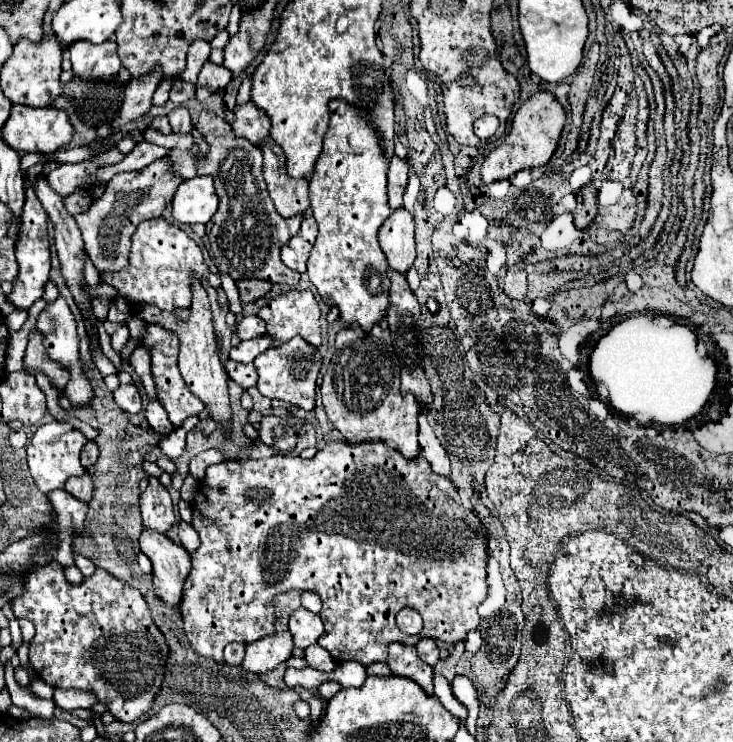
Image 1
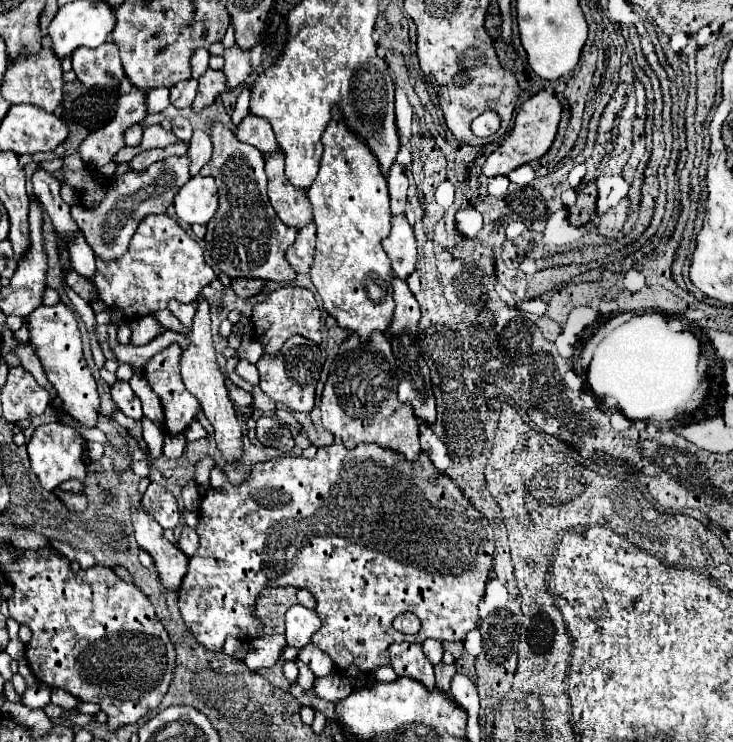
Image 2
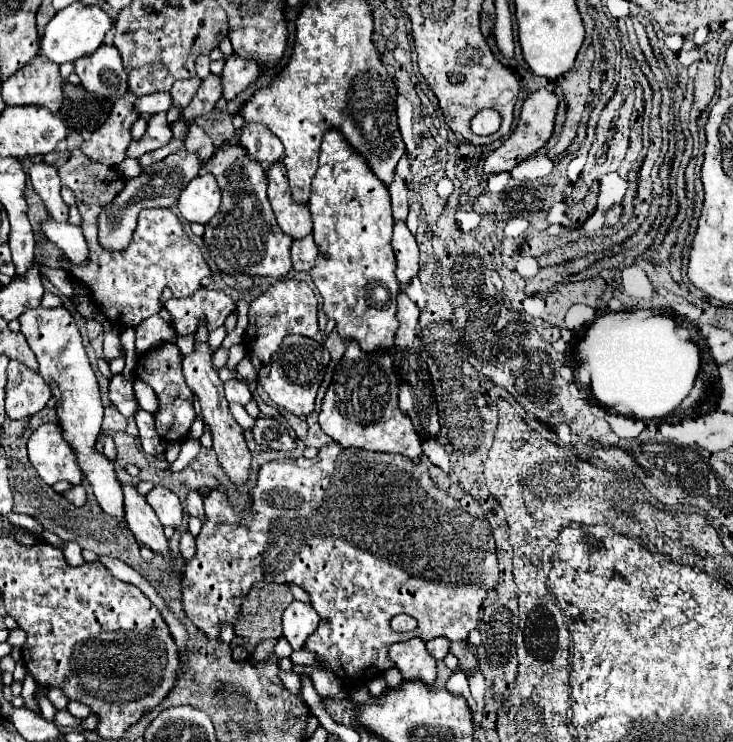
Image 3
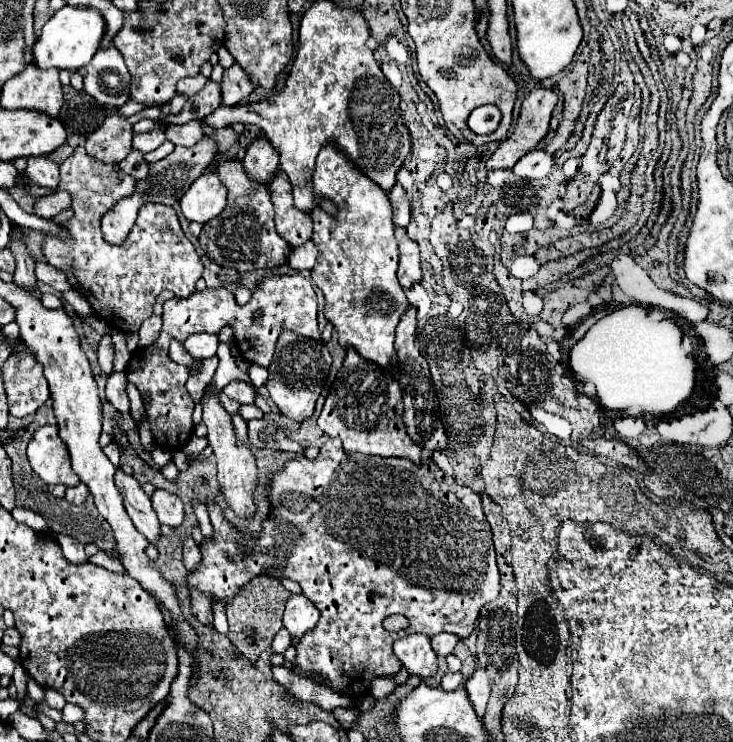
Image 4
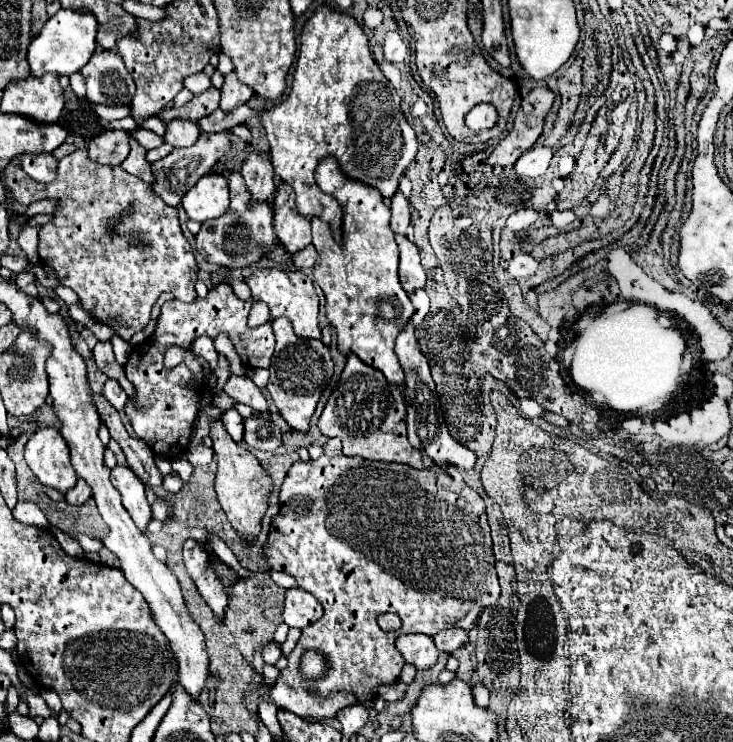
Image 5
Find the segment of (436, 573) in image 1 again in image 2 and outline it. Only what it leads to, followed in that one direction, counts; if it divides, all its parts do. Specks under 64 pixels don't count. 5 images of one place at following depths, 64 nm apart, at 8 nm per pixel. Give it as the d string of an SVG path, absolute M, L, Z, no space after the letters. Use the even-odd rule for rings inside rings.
M334 442L330 446L320 448L312 460L306 460L302 456L296 456L296 458L278 456L268 462L256 464L250 472L250 478L242 486L232 486L228 482L226 474L222 474L218 468L214 468L210 472L210 484L202 498L198 518L200 518L200 524L198 524L196 532L200 538L200 548L188 562L188 572L180 584L178 608L180 608L182 618L188 624L188 628L192 628L196 640L210 650L222 650L224 640L228 636L248 638L248 636L258 634L260 626L258 626L258 620L254 620L254 616L252 616L252 606L254 606L254 600L262 588L296 586L296 588L310 590L312 596L316 598L316 612L320 616L322 627L313 635L311 642L332 658L332 662L338 670L346 670L348 666L354 664L360 670L366 670L364 674L370 676L372 670L388 664L388 646L394 642L424 642L426 638L436 638L442 642L464 640L466 634L470 630L474 630L480 620L478 604L484 598L486 582L490 580L492 570L494 570L494 532L492 532L488 520L484 518L484 514L480 510L476 510L470 504L470 500L464 498L464 494L450 480L450 476L438 472L426 454L420 454L420 458L416 462L408 462L404 456L398 456L396 452L390 452L388 448L378 448L376 444L360 444L352 450L348 450L342 442ZM418 564L450 564L450 572L434 574ZM404 612L412 612L420 618L422 628L418 634L400 634L398 630L394 630L392 620Z

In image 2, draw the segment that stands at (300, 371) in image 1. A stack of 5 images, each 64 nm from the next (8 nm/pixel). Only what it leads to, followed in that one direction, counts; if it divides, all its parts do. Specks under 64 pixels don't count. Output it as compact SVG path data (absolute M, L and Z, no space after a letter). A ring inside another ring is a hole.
M292 336L282 346L282 350L274 356L262 356L258 366L260 372L260 388L274 400L295 412L310 413L314 408L314 390L326 360L324 348L306 340L302 336Z

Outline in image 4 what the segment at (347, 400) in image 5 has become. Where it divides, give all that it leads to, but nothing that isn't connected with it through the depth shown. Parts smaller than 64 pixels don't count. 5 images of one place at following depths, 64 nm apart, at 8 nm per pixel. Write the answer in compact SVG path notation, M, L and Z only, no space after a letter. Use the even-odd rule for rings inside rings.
M348 350L342 370L338 372L334 386L324 402L322 414L318 418L320 430L324 430L330 438L340 438L344 450L348 454L360 452L382 458L408 458L414 464L420 464L422 450L410 440L406 426L402 422L404 404L402 390L394 376L378 368L378 364L370 364L370 360L362 360L354 350Z

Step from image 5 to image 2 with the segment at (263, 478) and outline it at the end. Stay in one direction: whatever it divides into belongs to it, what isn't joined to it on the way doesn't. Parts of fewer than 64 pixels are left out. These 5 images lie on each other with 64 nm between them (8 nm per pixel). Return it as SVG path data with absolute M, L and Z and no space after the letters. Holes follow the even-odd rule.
M198 300L198 312L194 316L194 324L192 324L190 332L182 332L182 334L186 334L192 340L190 348L186 352L182 352L182 362L180 362L182 380L184 380L186 388L190 390L190 394L194 394L198 398L202 412L206 414L210 424L214 426L214 440L216 440L220 454L228 460L228 464L238 464L242 454L244 454L244 450L242 450L242 428L236 420L234 406L226 394L224 372L220 370L220 366L216 362L216 352L212 346L212 332L210 332L210 306L206 300Z

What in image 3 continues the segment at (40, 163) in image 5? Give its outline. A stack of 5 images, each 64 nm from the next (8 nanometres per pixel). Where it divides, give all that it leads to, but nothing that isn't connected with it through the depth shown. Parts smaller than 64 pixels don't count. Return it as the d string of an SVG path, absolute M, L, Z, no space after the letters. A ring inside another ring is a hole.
M32 162L28 168L28 178L32 180L34 190L44 200L50 216L56 222L66 222L68 220L68 206L60 198L62 184L60 184L58 170L46 162Z

